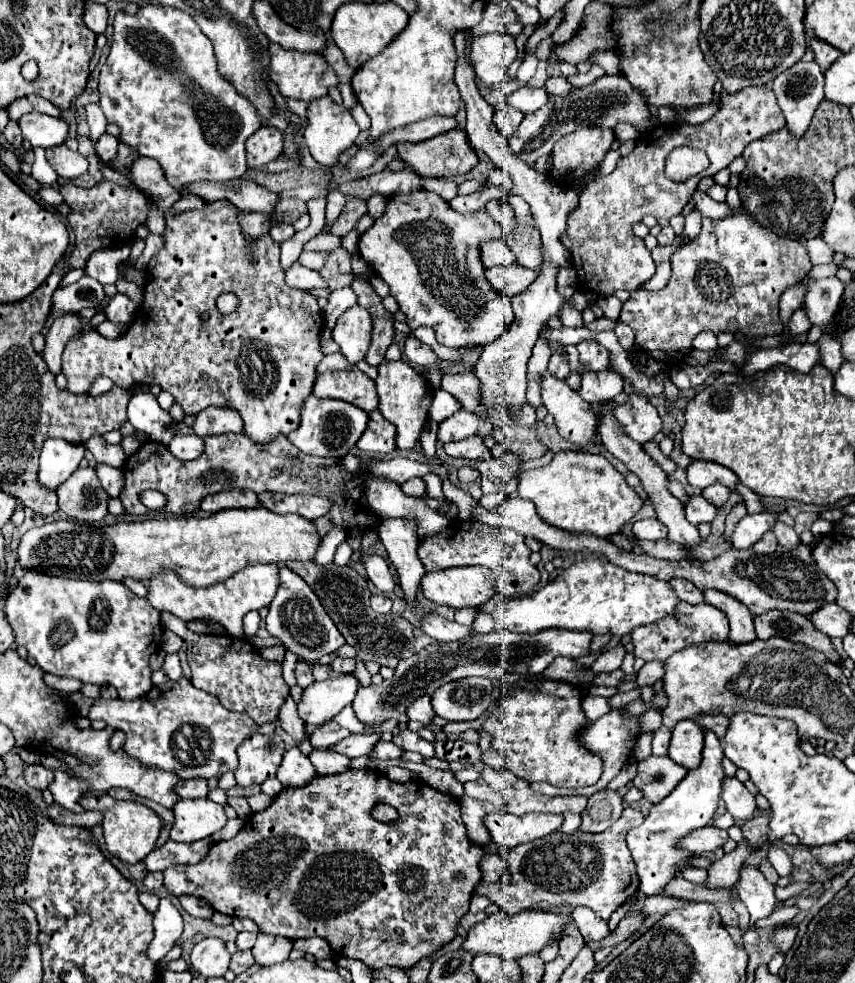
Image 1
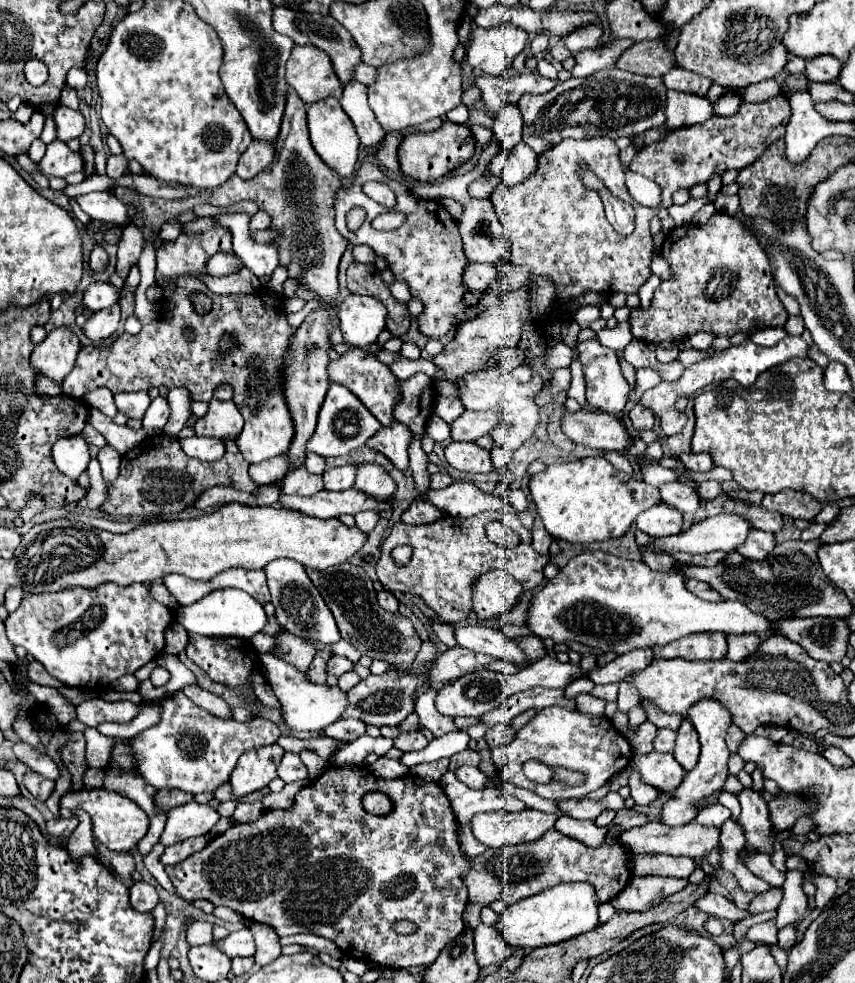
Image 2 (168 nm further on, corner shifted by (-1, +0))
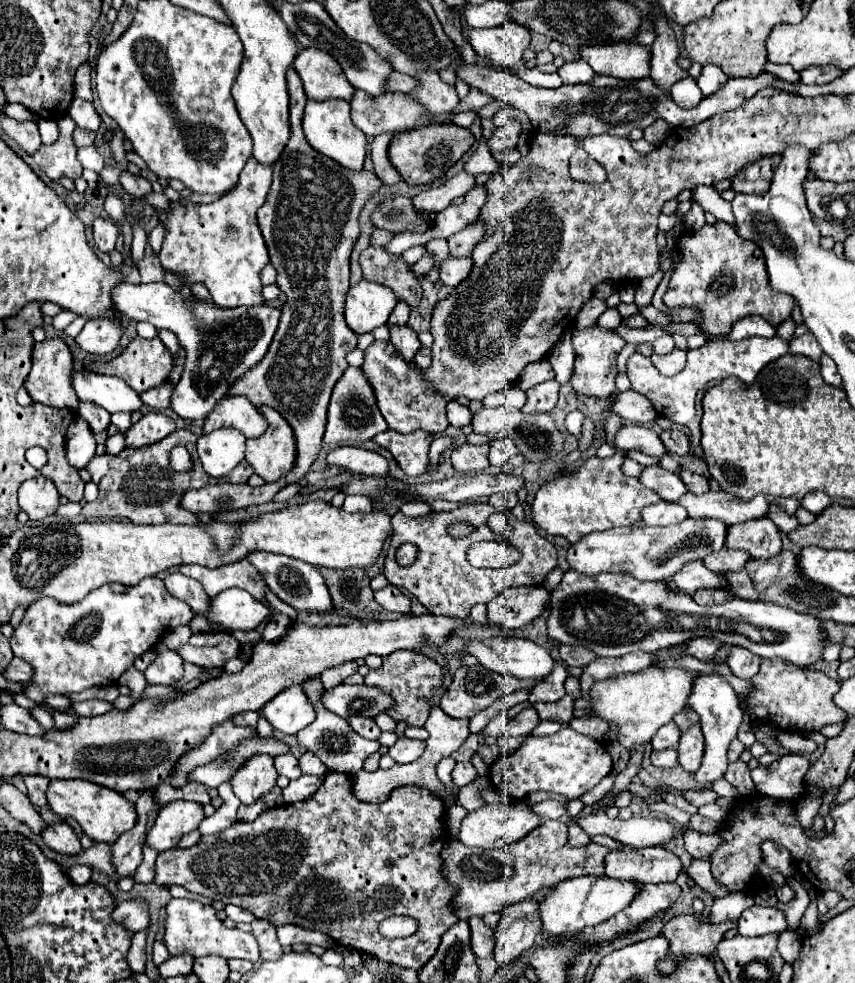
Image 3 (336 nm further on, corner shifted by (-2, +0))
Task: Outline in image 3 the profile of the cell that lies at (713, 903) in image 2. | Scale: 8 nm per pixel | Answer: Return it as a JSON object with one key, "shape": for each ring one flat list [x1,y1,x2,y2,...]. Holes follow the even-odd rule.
{"shape":[[694,858,692,864,688,866,688,874,690,874,690,878,692,878,698,886,702,886,712,898,720,898,720,896,726,896,726,894,728,894,726,888,720,886,720,884,714,880,714,876,712,876,712,872,710,872,710,862,708,862,708,860]]}

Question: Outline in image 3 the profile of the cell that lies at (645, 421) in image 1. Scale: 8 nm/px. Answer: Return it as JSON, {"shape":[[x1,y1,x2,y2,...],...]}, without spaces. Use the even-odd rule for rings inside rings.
{"shape":[[634,390,618,392,612,404,612,412,632,424,650,424,658,418,658,412,652,408,652,402]]}

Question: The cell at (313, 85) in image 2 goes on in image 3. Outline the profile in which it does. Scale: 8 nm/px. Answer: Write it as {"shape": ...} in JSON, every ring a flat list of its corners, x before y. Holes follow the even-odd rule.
{"shape":[[304,48,294,60,294,68,302,78,306,96,310,100,352,100,356,92,356,88,344,76,340,64,324,50]]}

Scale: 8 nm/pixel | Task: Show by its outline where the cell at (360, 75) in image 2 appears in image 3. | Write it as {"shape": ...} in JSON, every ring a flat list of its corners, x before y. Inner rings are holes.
{"shape":[[394,72,388,88,390,88,392,92,410,92,410,90,416,88,416,84,418,84,418,82,416,82,414,76,406,76,406,74]]}

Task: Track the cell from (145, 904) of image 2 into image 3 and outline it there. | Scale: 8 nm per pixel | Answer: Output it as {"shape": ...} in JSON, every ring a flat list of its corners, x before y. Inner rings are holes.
{"shape":[[126,900,114,906,112,920,122,924,128,932,140,932,148,926,148,906,144,902]]}

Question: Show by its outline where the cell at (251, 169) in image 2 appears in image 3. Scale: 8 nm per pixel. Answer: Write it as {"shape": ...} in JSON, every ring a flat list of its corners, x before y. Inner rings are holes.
{"shape":[[250,158,240,174,238,184,210,204,178,204,170,202,168,210,156,210,158,220,166,228,162,250,158,252,166,272,182,276,184,288,204,284,216,304,224,308,262,304,260,272,270,262,266,242,256,222,256,210,264,204,272,184,272,168,256,164]]}

